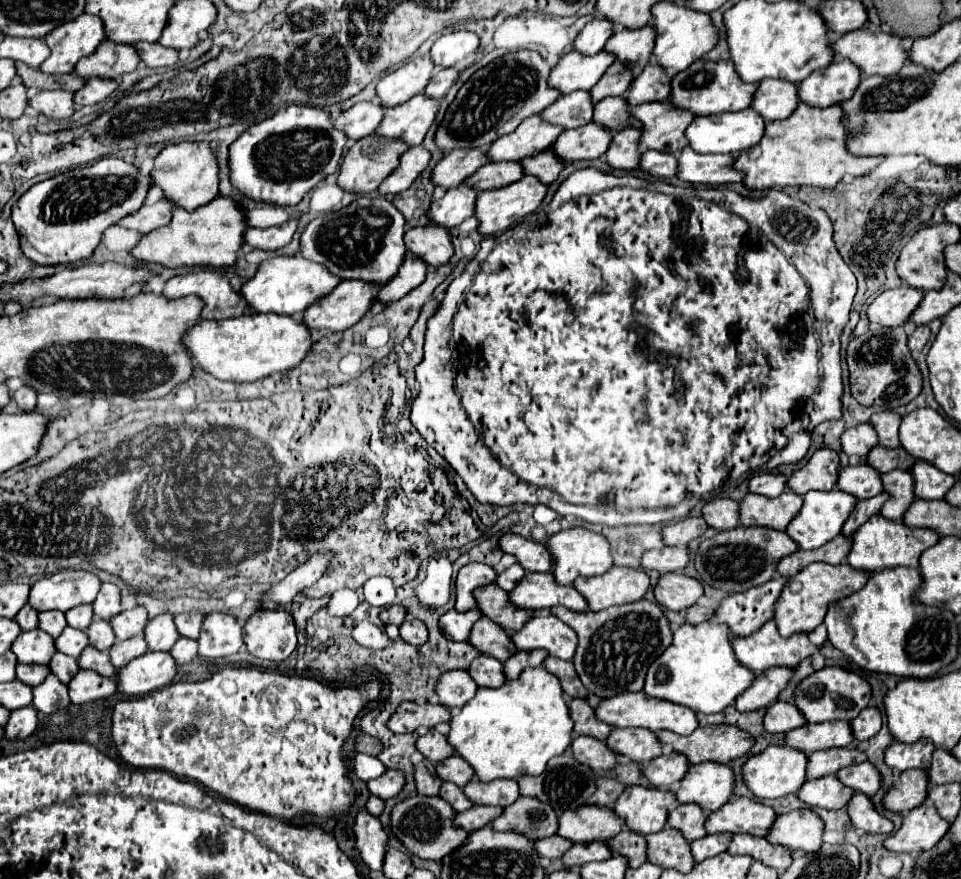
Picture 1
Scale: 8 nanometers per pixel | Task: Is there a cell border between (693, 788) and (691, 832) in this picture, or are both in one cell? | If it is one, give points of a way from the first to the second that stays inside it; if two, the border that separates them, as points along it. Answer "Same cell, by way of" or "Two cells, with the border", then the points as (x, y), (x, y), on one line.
Two cells, with the border (680, 804), (697, 804), (701, 809), (703, 809), (704, 814), (707, 815)

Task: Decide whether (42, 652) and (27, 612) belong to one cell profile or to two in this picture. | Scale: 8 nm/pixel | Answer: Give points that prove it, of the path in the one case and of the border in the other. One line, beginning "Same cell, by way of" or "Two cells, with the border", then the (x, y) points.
Two cells, with the border (22, 632), (32, 631), (33, 629), (38, 628)

